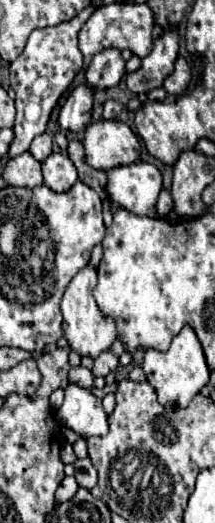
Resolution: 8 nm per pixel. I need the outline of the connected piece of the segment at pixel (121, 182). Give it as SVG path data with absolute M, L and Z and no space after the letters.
M131 163L107 171L107 197L115 207L127 209L141 217L159 217L181 221L175 213L159 215L155 209L161 191L161 173L151 163Z

